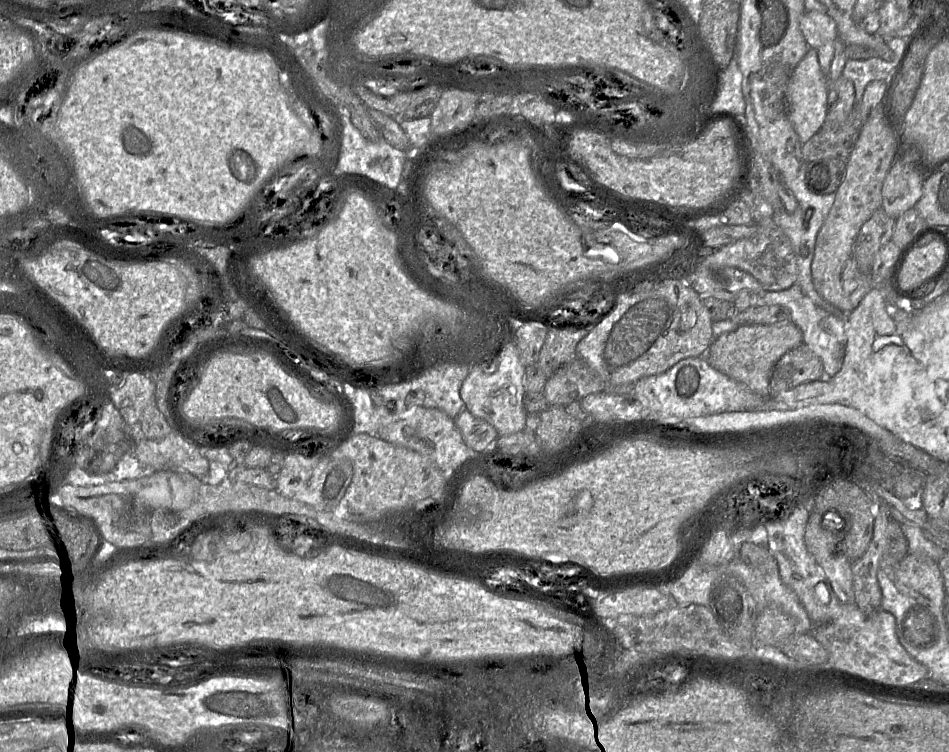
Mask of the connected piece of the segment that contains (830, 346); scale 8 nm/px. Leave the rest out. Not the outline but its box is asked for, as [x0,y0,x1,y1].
[763,282,845,380]

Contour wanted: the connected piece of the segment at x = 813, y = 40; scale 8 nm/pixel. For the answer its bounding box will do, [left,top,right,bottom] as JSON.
[799,11,839,49]

